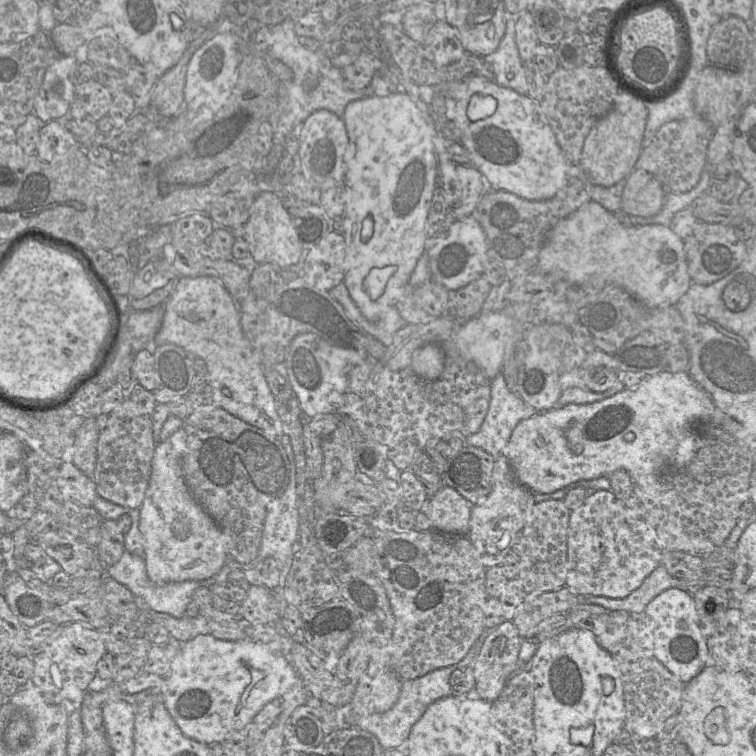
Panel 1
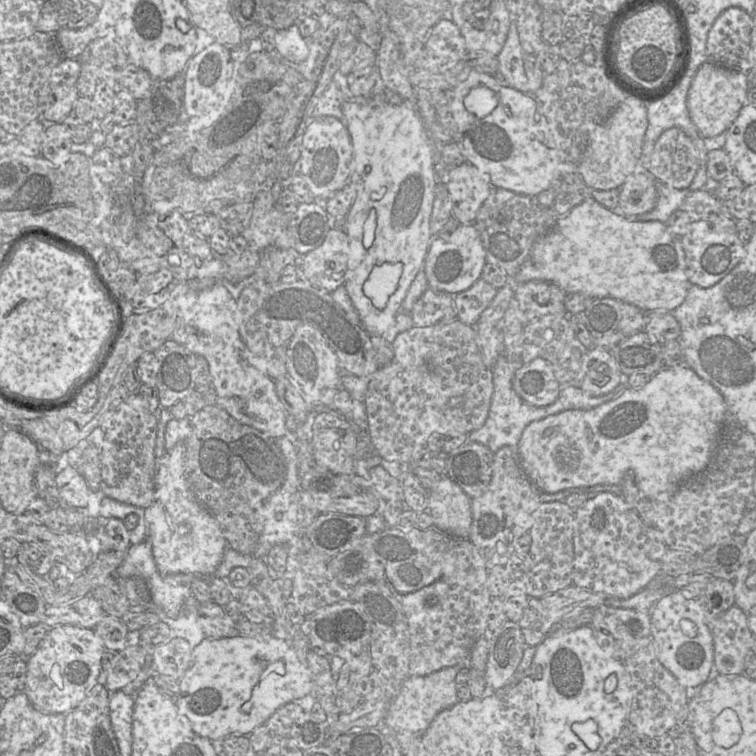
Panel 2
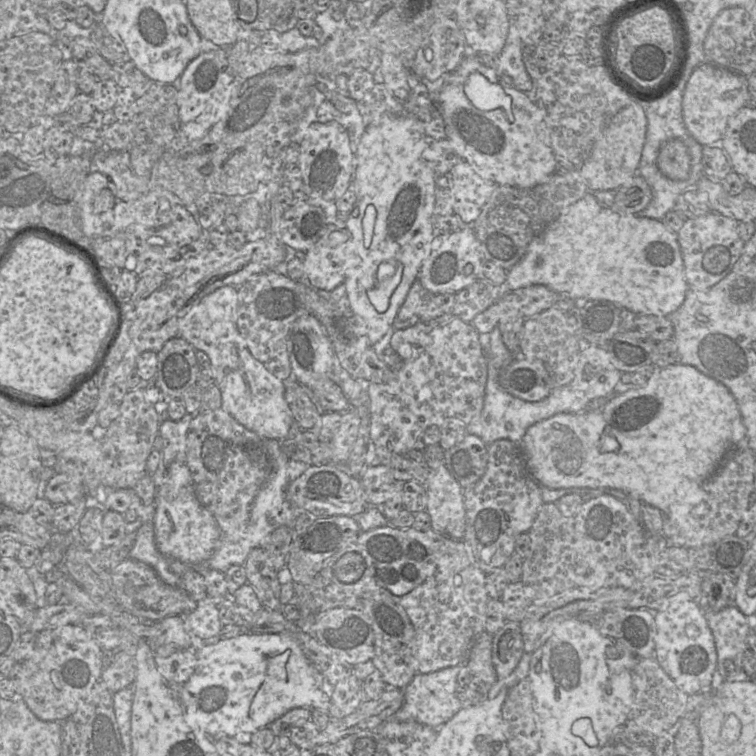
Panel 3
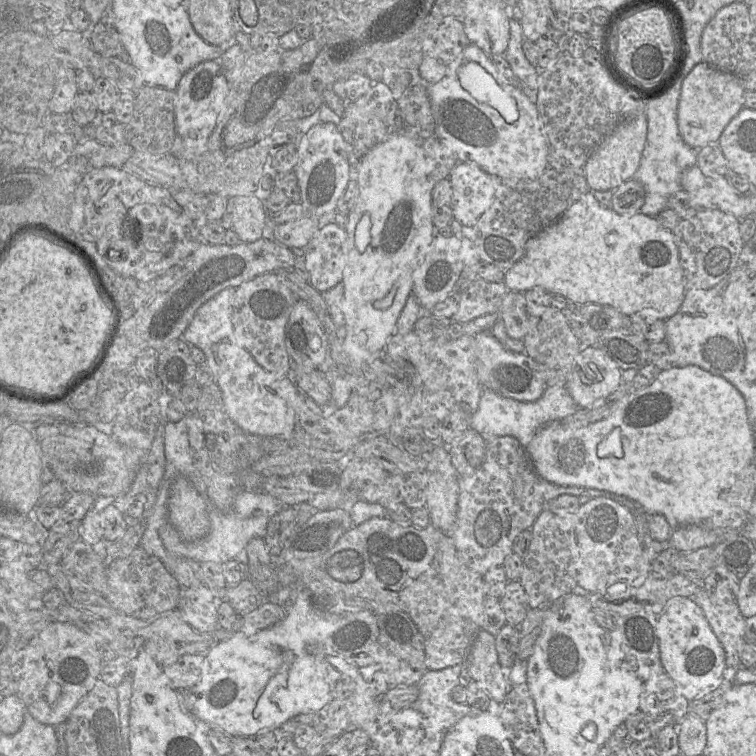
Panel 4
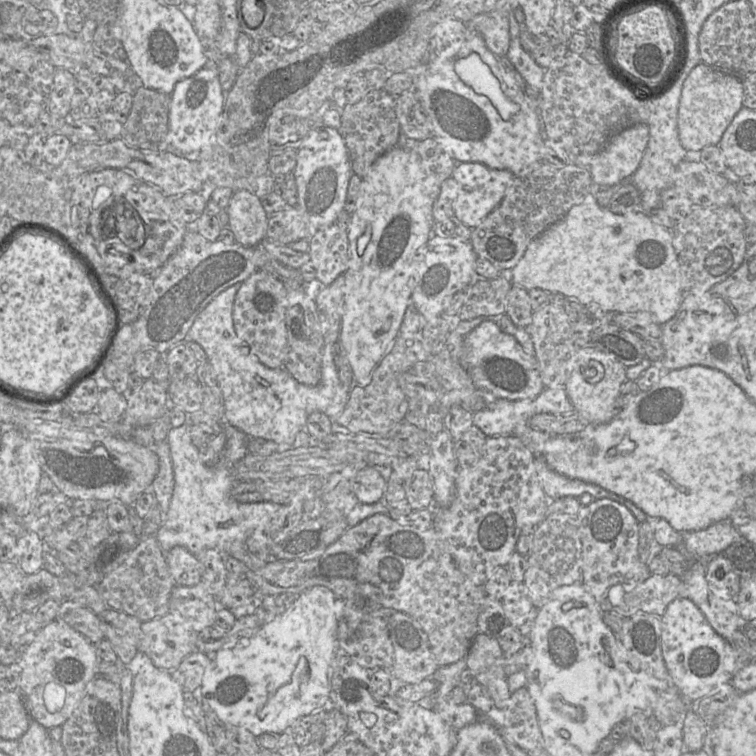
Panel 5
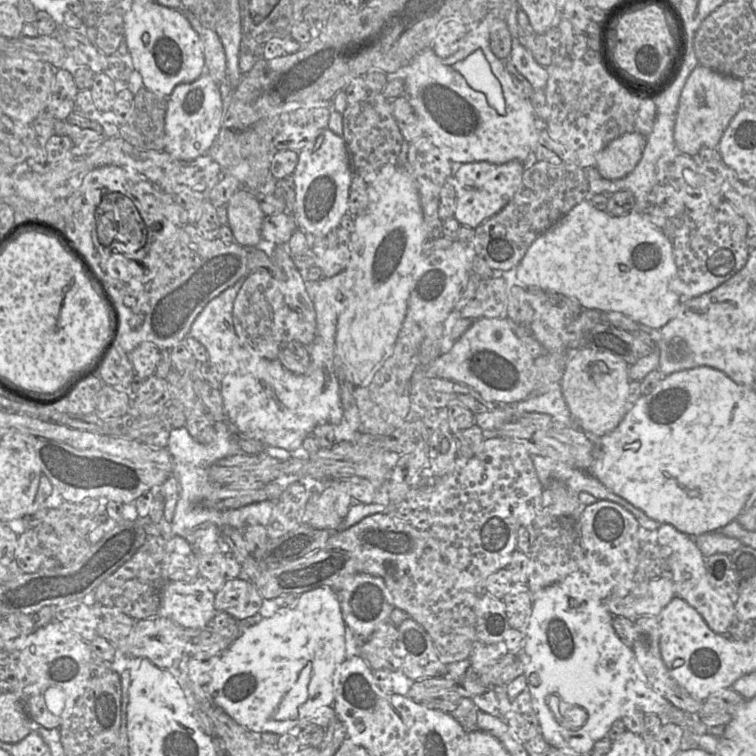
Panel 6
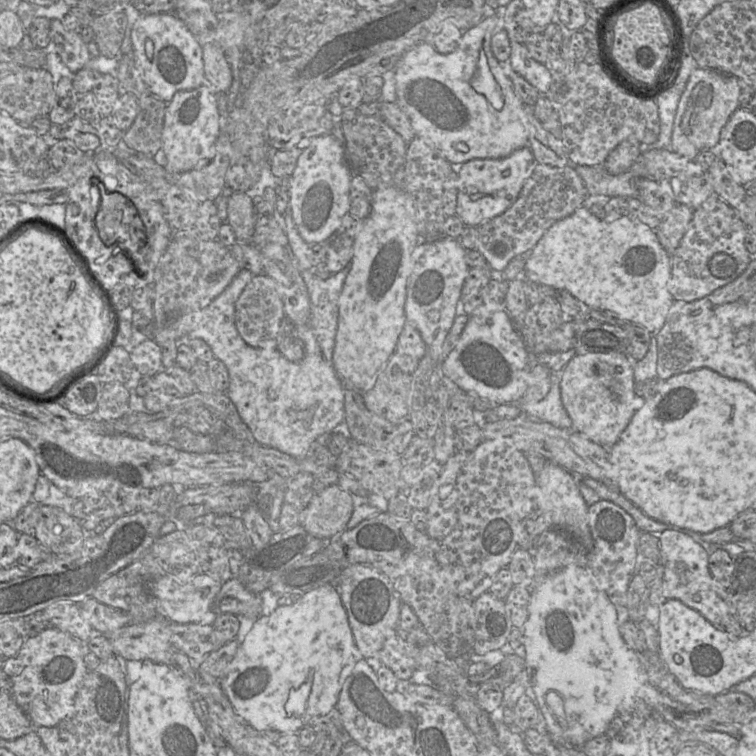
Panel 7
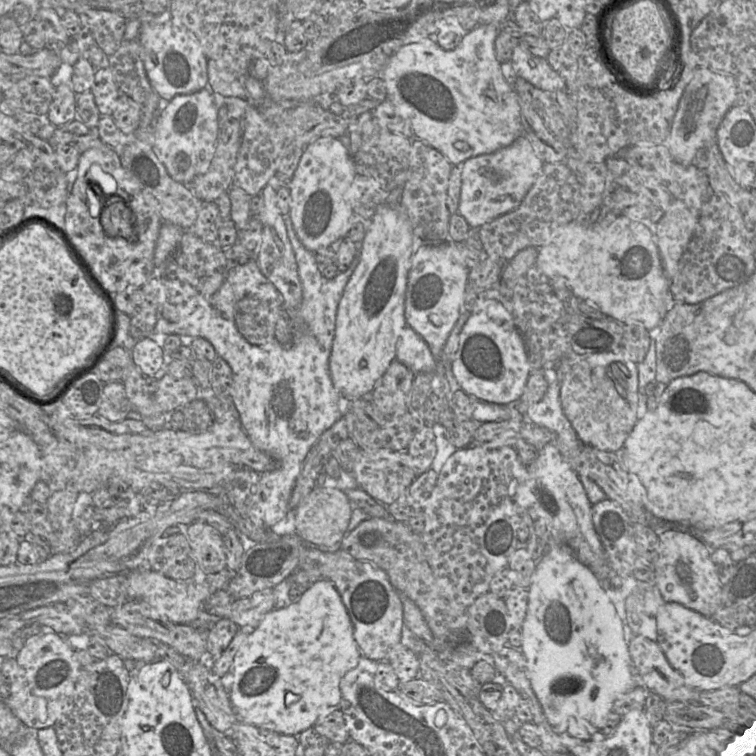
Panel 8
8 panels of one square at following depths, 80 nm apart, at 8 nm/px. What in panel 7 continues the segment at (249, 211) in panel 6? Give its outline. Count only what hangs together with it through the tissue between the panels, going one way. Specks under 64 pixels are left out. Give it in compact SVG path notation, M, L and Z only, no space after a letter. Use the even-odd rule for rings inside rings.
M237 192L228 199L228 220L239 242L251 243L258 213L253 199L246 192Z

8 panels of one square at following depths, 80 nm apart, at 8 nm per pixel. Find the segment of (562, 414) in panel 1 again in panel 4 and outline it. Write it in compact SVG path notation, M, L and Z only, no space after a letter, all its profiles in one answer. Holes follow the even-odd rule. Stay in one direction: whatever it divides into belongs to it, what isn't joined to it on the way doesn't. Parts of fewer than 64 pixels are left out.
M696 365L672 366L661 370L650 386L633 390L613 405L613 411L608 417L593 424L569 427L563 422L547 423L535 433L525 449L539 479L545 479L556 485L597 489L626 497L636 503L646 515L663 515L672 528L699 525L718 512L720 494L729 489L741 471L755 461L754 435L743 396L725 378Z

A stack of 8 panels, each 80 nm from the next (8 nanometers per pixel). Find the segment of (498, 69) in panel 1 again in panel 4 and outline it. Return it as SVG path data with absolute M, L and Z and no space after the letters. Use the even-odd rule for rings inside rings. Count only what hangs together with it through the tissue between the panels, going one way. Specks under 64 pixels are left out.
M509 19L510 38L504 57L516 77L532 90L538 90L539 69L530 64L523 52L524 36L520 22Z

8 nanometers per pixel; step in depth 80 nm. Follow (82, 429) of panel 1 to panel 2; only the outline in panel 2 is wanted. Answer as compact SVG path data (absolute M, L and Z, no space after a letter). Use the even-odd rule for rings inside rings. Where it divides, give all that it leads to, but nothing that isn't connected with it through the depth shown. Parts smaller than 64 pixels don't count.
M87 439L80 442L77 447L62 453L59 463L60 469L68 465L76 468L92 492L100 489L99 448L88 443Z

